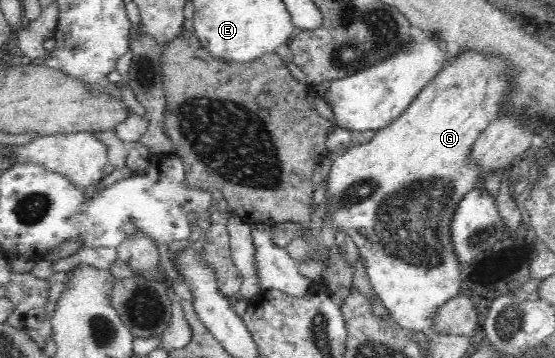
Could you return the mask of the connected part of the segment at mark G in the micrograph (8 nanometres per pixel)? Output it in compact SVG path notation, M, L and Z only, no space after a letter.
M479 50L461 52L455 57L453 62L449 62L439 71L439 74L411 102L409 108L403 112L403 115L393 121L390 126L379 130L367 144L359 146L350 145L344 153L333 157L333 165L327 178L326 198L329 199L329 202L326 202L326 216L328 216L328 221L336 231L336 234L349 235L356 242L360 256L363 258L365 273L367 273L369 281L371 281L373 290L385 305L390 318L398 323L401 328L423 332L427 336L433 334L434 318L432 318L432 314L442 304L445 304L445 302L459 294L459 286L462 282L460 279L462 268L459 265L459 259L457 259L454 253L450 224L452 216L455 214L455 210L457 210L457 204L460 204L461 200L477 187L479 177L485 175L485 171L469 159L469 154L471 154L471 148L473 148L475 140L481 136L481 132L485 131L485 128L489 126L491 121L499 118L498 112L504 107L504 102L510 93L511 85L508 64L504 62L504 58L492 56L492 54L483 54Z

